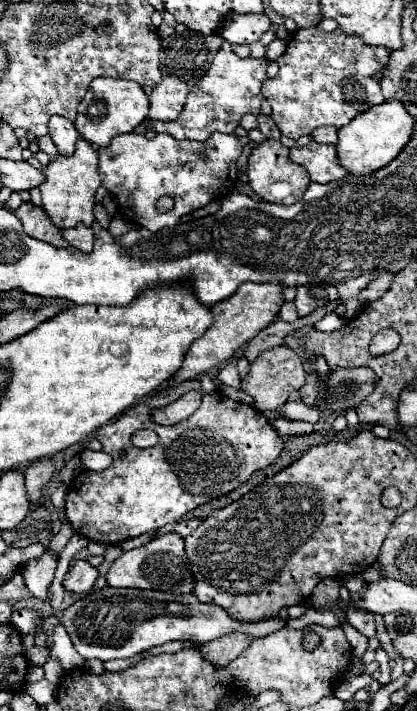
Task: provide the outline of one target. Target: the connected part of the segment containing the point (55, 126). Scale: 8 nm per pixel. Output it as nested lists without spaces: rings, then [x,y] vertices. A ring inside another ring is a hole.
[[[52,116],[48,128],[50,128],[50,136],[58,148],[58,154],[70,156],[74,152],[76,140],[78,140],[78,132],[76,132],[74,124],[62,116]]]

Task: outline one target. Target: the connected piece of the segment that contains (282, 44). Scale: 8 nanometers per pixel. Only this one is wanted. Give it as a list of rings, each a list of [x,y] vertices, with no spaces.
[[[290,32],[288,38],[284,38],[284,40],[276,38],[276,40],[266,48],[266,58],[268,58],[268,60],[276,60],[276,58],[286,50],[286,46],[288,46],[288,42],[290,42],[292,36],[294,36],[294,32]]]

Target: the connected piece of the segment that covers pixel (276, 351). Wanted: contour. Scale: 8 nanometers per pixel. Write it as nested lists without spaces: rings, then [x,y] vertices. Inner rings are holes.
[[[276,346],[276,348],[270,348],[270,350],[262,352],[250,364],[248,376],[242,382],[242,390],[246,394],[250,394],[256,400],[256,408],[260,412],[264,412],[264,410],[280,408],[288,400],[288,394],[294,392],[294,390],[300,390],[304,386],[304,382],[306,382],[306,370],[304,370],[302,358],[286,346]]]

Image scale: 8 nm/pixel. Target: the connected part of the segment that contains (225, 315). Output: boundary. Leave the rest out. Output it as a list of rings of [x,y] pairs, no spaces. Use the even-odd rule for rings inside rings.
[[[244,282],[236,290],[236,294],[232,294],[228,300],[222,300],[216,306],[212,306],[214,324],[204,332],[202,338],[198,338],[190,346],[190,352],[186,354],[182,368],[172,376],[170,384],[192,380],[198,374],[204,374],[204,372],[216,368],[220,362],[228,360],[242,344],[248,344],[254,336],[258,336],[260,330],[264,330],[268,324],[272,324],[276,320],[278,310],[284,304],[282,290],[284,290],[284,286],[280,286],[280,282],[276,282],[276,284],[274,282],[268,282],[268,284]]]

